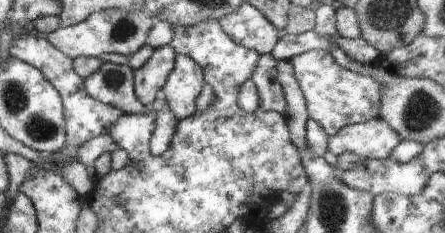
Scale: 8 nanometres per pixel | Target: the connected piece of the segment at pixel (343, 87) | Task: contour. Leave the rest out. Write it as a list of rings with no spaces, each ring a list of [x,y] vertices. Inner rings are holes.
[[[311,50],[299,54],[289,61],[293,66],[294,76],[303,92],[310,119],[318,122],[329,137],[333,137],[346,125],[365,123],[380,116],[380,101],[384,88],[374,77],[365,76],[338,65],[327,50]]]

